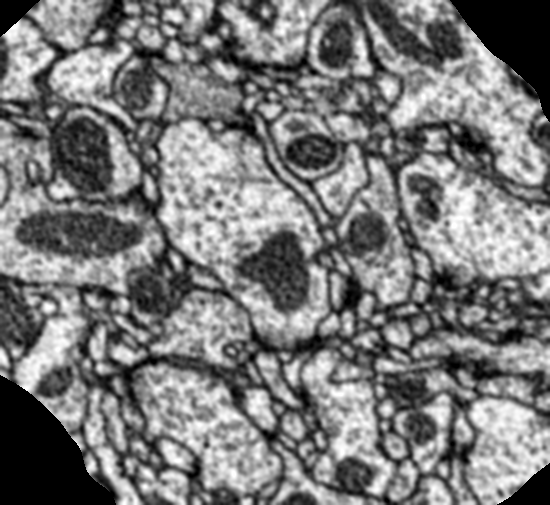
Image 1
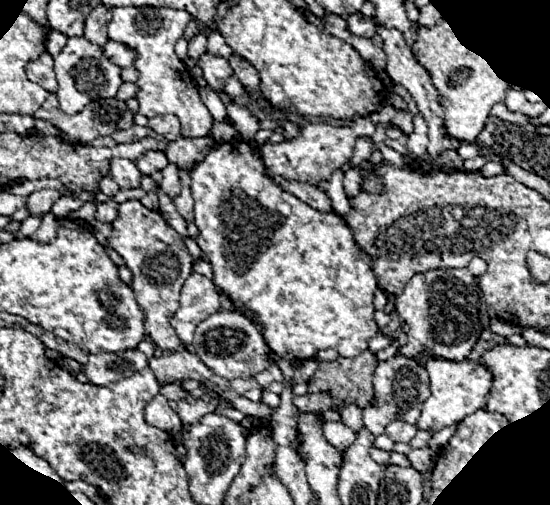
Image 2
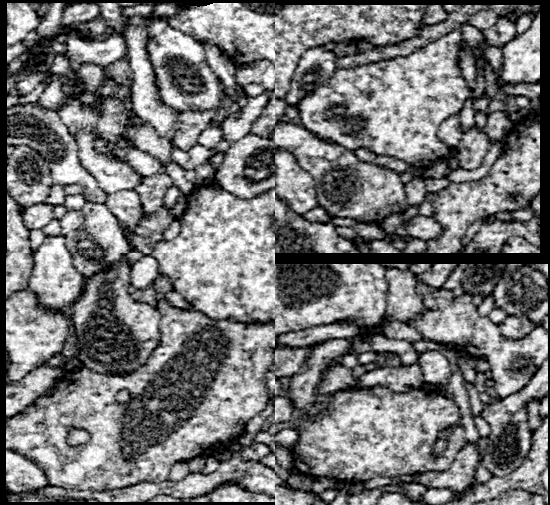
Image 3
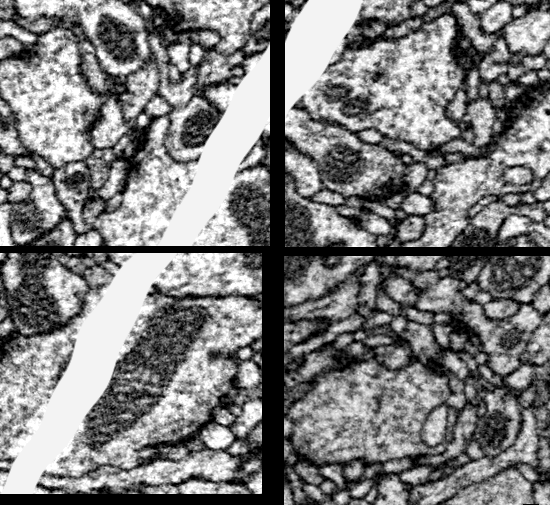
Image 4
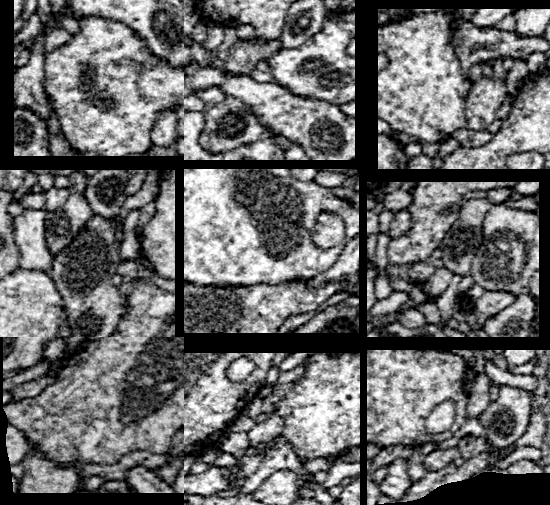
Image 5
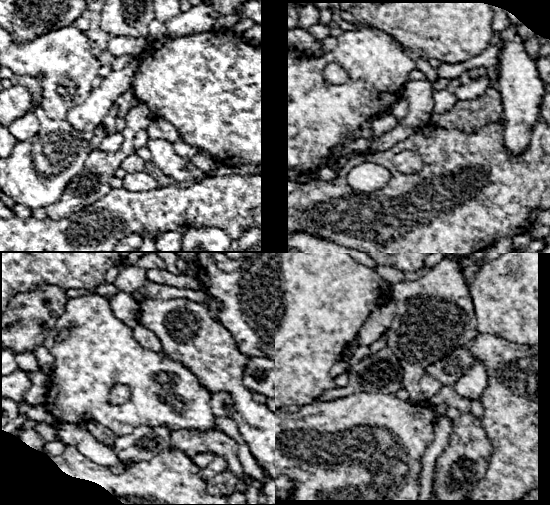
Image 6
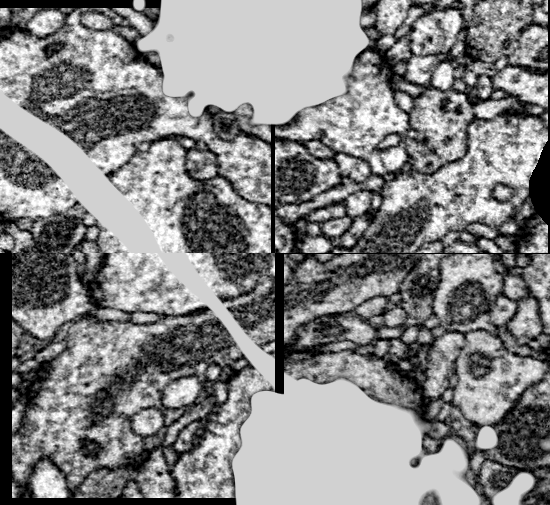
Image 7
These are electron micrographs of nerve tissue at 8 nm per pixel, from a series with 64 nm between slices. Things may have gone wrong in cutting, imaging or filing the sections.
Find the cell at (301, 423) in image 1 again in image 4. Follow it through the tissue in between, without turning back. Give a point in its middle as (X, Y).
(424, 348)

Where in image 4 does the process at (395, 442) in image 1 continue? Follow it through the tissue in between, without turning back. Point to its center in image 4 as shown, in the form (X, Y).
(497, 310)

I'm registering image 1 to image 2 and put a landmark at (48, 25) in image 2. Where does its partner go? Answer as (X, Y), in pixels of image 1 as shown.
(452, 483)

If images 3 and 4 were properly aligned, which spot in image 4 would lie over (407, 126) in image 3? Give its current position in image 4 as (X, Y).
(411, 108)

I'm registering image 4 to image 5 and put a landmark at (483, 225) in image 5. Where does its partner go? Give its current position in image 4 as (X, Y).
(495, 230)

